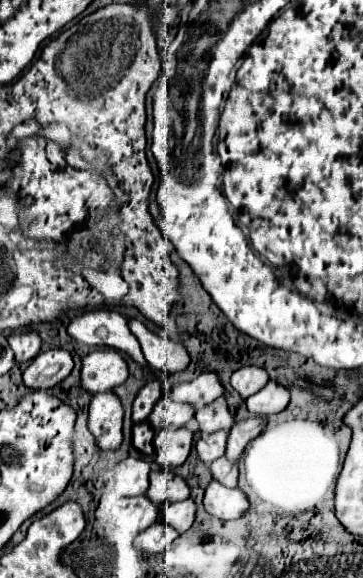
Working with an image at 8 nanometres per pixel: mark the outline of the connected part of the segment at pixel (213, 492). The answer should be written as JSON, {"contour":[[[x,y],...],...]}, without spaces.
{"contour":[[[211,481],[209,487],[205,489],[203,507],[209,515],[223,519],[223,521],[229,521],[233,517],[241,517],[243,511],[249,507],[249,501],[239,487],[227,489],[221,483]]]}

